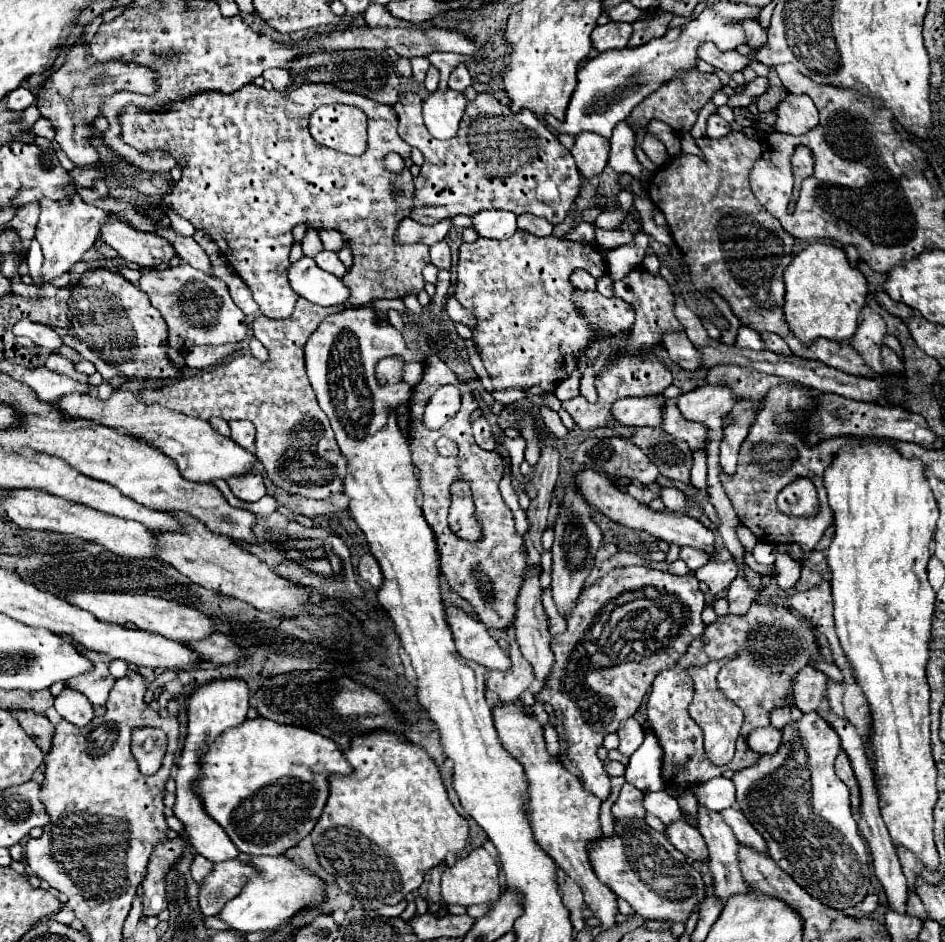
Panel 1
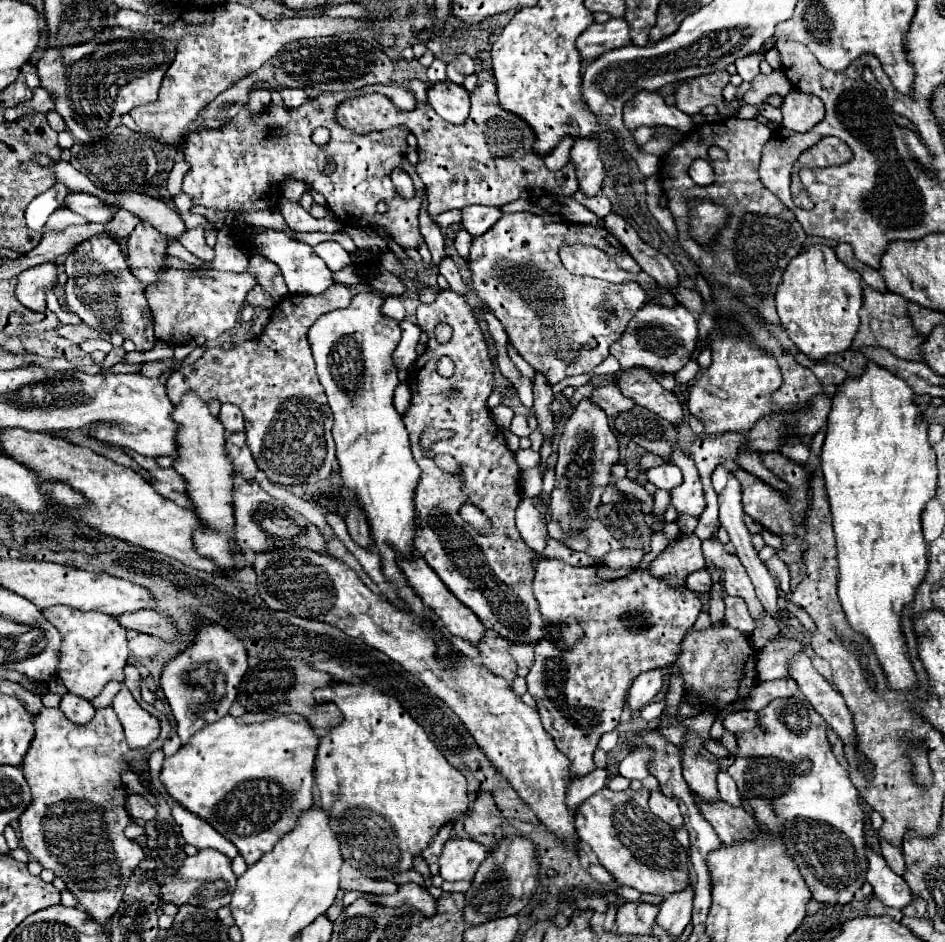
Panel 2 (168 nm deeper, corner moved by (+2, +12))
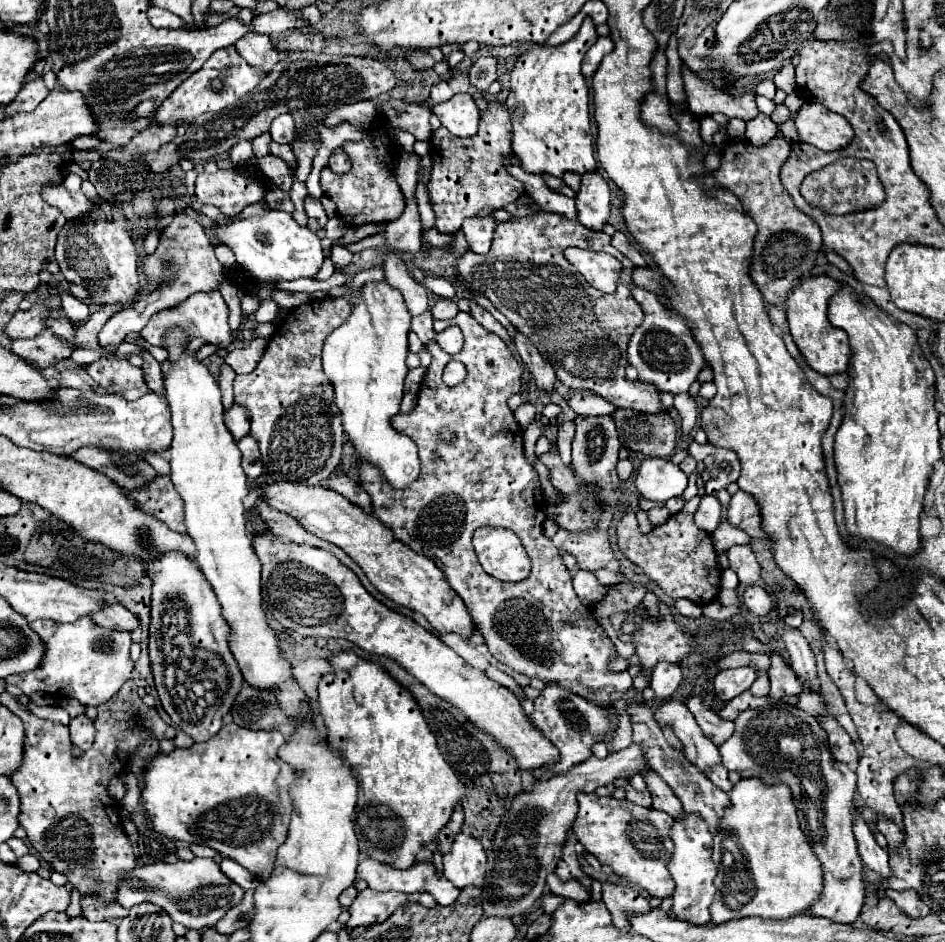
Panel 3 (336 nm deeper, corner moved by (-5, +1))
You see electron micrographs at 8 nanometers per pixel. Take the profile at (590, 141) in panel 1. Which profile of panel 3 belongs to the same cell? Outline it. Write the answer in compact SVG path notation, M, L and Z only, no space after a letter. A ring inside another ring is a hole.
M587 172L581 176L581 190L575 198L577 216L589 230L603 230L609 216L609 186L599 172Z

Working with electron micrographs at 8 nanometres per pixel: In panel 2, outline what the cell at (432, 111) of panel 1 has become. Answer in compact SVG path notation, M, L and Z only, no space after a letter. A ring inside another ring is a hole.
M440 81L428 87L430 107L448 123L464 123L470 111L470 95L462 85L452 81Z

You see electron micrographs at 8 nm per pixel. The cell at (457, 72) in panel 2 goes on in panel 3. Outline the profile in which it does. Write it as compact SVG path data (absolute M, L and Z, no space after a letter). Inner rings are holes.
M493 54L479 56L469 70L471 84L475 84L481 92L487 92L489 86L497 80L497 62L499 58L495 58Z

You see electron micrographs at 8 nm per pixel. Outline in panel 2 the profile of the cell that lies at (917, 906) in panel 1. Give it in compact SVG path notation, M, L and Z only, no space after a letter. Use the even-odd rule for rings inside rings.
M882 841L882 857L884 857L886 863L892 867L894 873L904 875L906 865L904 865L904 857L902 857L902 851L900 851L900 849L896 849L896 847L892 847L890 843Z

